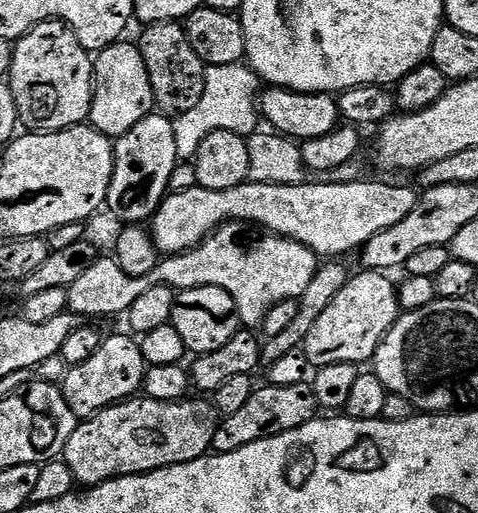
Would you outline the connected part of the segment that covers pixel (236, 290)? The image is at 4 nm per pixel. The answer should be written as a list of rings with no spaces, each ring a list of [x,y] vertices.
[[[236,221],[215,228],[211,236],[193,250],[164,258],[149,278],[129,277],[114,257],[96,258],[95,263],[89,265],[89,269],[85,269],[85,273],[67,288],[67,305],[70,314],[87,321],[99,321],[95,319],[122,316],[130,311],[133,301],[137,301],[137,297],[141,297],[141,293],[148,291],[153,284],[170,287],[176,292],[220,287],[233,297],[240,324],[247,329],[259,329],[273,305],[303,296],[320,265],[320,256],[313,254],[305,245],[286,239],[284,235],[270,234],[250,223]]]

